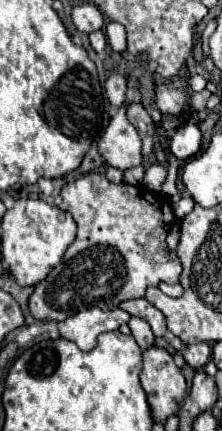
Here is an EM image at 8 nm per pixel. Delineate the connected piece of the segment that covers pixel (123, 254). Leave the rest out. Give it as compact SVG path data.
M89 172L75 182L63 186L63 190L59 192L57 206L69 212L77 222L77 238L67 248L63 260L49 272L43 282L35 286L33 294L29 296L27 308L33 318L61 322L63 318L69 318L79 310L91 308L91 304L101 310L107 310L119 306L123 300L141 298L147 286L157 286L159 282L179 282L181 262L175 252L165 250L165 236L169 232L169 226L175 222L171 202L165 196L147 190L145 186L131 186L127 182L113 184L103 172Z

